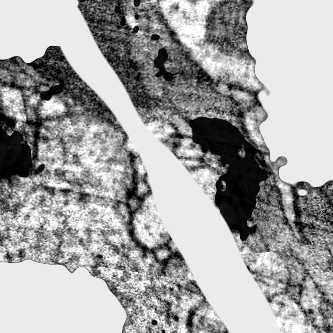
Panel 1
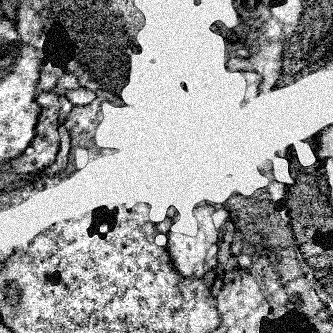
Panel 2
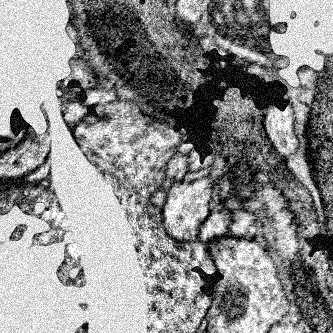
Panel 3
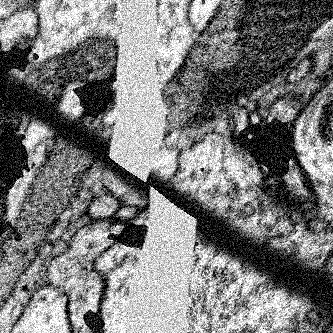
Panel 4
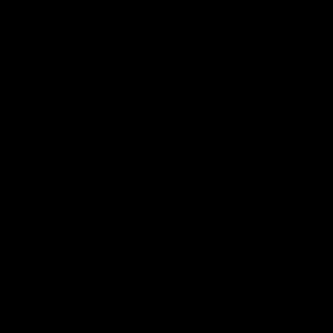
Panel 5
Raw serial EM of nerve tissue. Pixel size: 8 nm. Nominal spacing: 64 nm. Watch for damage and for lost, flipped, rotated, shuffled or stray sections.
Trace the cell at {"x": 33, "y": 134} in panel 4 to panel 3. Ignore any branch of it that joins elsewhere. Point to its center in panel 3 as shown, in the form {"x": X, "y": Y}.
{"x": 279, "y": 123}

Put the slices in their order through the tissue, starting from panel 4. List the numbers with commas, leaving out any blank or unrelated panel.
4, 1, 2, 3

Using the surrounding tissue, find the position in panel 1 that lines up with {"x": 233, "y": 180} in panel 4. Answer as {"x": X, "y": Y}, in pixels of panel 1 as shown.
{"x": 61, "y": 149}

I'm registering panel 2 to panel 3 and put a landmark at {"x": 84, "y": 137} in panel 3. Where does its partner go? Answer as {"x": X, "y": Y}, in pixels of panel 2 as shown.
{"x": 72, "y": 134}

